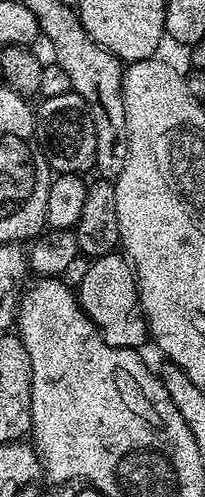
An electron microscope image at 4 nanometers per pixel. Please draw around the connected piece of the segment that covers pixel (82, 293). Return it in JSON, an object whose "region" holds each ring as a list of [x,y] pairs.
{"region":[[[112,251],[107,256],[91,259],[88,274],[76,288],[76,295],[82,311],[98,327],[98,333],[108,346],[138,350],[145,340],[147,343],[146,318],[138,302],[138,281],[125,255]]]}

